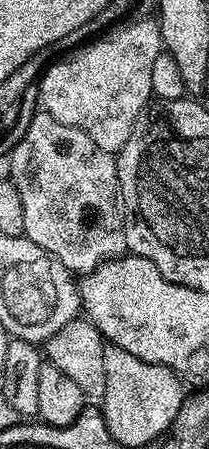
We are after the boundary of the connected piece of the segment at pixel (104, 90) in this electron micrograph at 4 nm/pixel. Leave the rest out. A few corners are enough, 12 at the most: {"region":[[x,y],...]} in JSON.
{"region":[[154,20],[52,60],[46,113],[115,155],[152,100]]}

